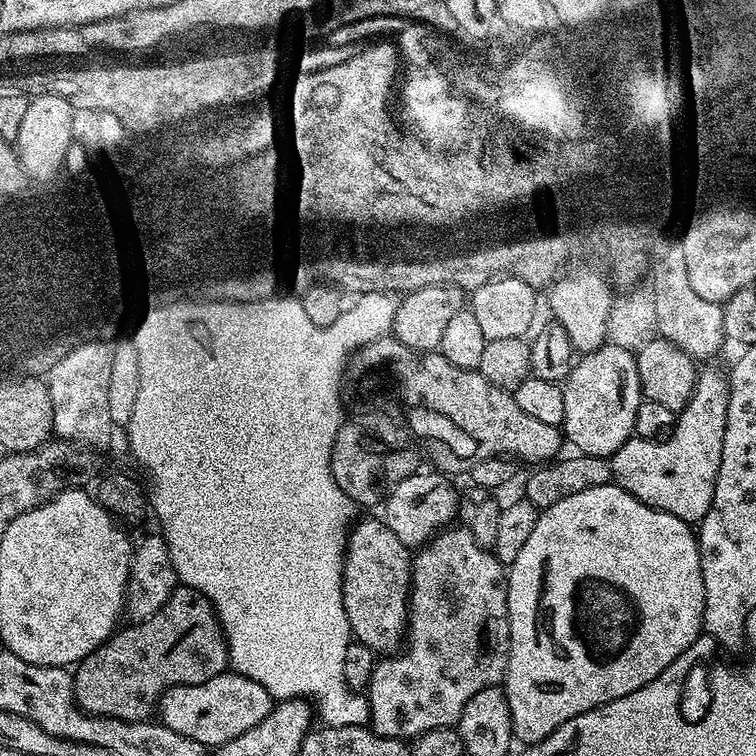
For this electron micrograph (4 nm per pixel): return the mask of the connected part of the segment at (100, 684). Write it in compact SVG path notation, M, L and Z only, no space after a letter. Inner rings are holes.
M177 586L170 594L168 601L162 606L162 610L155 612L150 618L139 622L132 622L127 625L129 628L121 627L113 632L112 637L102 646L95 650L75 665L74 675L72 677L72 689L76 695L76 707L90 716L109 716L115 720L146 720L157 711L157 705L160 698L168 688L182 686L183 684L201 684L218 674L222 674L229 667L228 663L228 643L224 641L224 627L221 626L220 620L216 617L216 611L212 608L210 601L202 593L193 588Z

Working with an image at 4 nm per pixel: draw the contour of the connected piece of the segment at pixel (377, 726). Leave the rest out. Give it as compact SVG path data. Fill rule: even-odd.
M448 526L443 530L437 532L426 544L423 545L413 555L412 558L412 578L410 581L410 607L408 609L408 627L406 629L406 643L403 645L402 650L397 651L395 654L385 655L383 658L377 659L376 668L372 671L372 677L368 679L368 687L366 689L366 695L368 695L368 720L373 732L378 736L385 736L391 740L402 740L405 742L412 742L417 736L422 735L426 731L438 730L440 727L453 727L459 725L460 715L462 710L466 706L466 702L470 702L470 698L474 698L474 694L478 694L478 690L486 690L487 688L495 688L504 679L504 672L508 669L508 578L506 575L505 565L500 563L500 559L496 557L495 551L483 548L480 543L474 538L474 534L467 528L467 526Z

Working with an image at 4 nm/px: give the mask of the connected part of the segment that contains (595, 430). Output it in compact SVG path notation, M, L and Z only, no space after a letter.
M605 342L596 352L573 363L562 387L566 402L562 432L577 453L611 458L624 443L633 439L642 393L636 357L631 351Z

